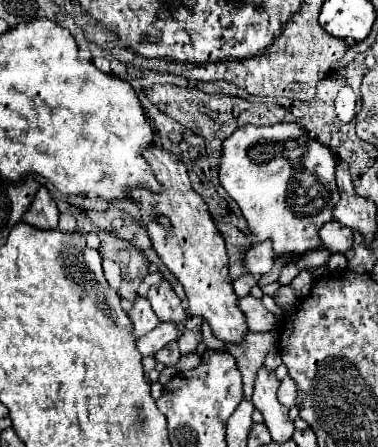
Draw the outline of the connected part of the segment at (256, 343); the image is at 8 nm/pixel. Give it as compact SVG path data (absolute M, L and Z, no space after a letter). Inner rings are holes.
M248 331L242 343L226 343L224 347L238 361L240 373L244 377L244 399L252 399L256 369L260 369L268 351L278 351L278 335L274 331L272 333L250 333Z

